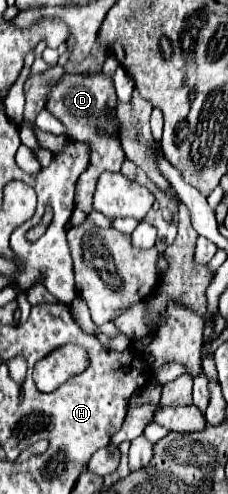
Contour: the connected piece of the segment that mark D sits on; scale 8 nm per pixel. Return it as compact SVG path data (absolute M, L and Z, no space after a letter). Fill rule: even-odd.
M69 74L63 76L49 92L47 96L47 106L45 106L67 130L67 136L71 140L77 142L85 142L91 150L91 166L83 172L75 189L75 206L79 210L83 210L85 214L89 214L91 208L91 198L97 184L97 176L103 170L111 170L111 172L119 172L121 164L125 160L125 152L121 148L121 140L115 134L107 132L107 122L109 116L113 116L115 108L117 108L117 94L113 88L113 82L109 78L105 78L103 74L93 74L93 76L79 76L79 74Z

